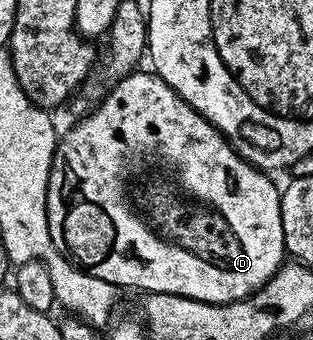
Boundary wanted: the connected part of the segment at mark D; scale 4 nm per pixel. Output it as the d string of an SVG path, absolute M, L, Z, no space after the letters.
M136 69L130 75L124 77L120 83L116 84L114 88L108 93L105 98L99 103L94 111L88 111L86 115L82 116L75 124L68 129L67 132L62 132L61 138L55 145L55 156L51 162L51 172L49 173L49 181L47 182L47 220L49 221L49 233L51 234L51 244L56 247L58 251L63 252L80 271L84 271L87 275L93 277L101 277L101 281L109 281L117 289L123 287L136 287L142 293L150 293L153 295L180 295L186 299L196 299L202 303L236 303L238 299L244 299L259 291L271 278L279 272L280 267L285 262L285 248L283 245L283 226L281 225L281 205L279 200L281 198L280 188L275 188L275 183L270 174L264 173L257 167L251 166L250 163L244 161L239 156L238 151L227 142L227 138L217 130L205 117L201 117L201 113L197 113L193 108L185 102L180 95L174 91L173 88L167 84L164 79L159 78L154 73L146 75L143 69Z

